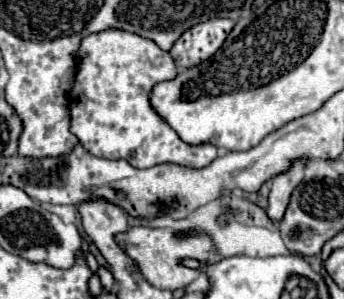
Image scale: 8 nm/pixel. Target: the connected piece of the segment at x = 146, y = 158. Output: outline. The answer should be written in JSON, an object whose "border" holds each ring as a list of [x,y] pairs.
{"border":[[[104,30],[86,36],[76,56],[80,58],[80,64],[70,92],[70,130],[92,156],[106,160],[122,158],[134,168],[152,168],[166,162],[188,168],[204,168],[218,156],[218,150],[212,144],[184,144],[178,134],[152,110],[152,86],[172,80],[178,74],[170,54],[160,50],[152,40],[124,30]]]}

